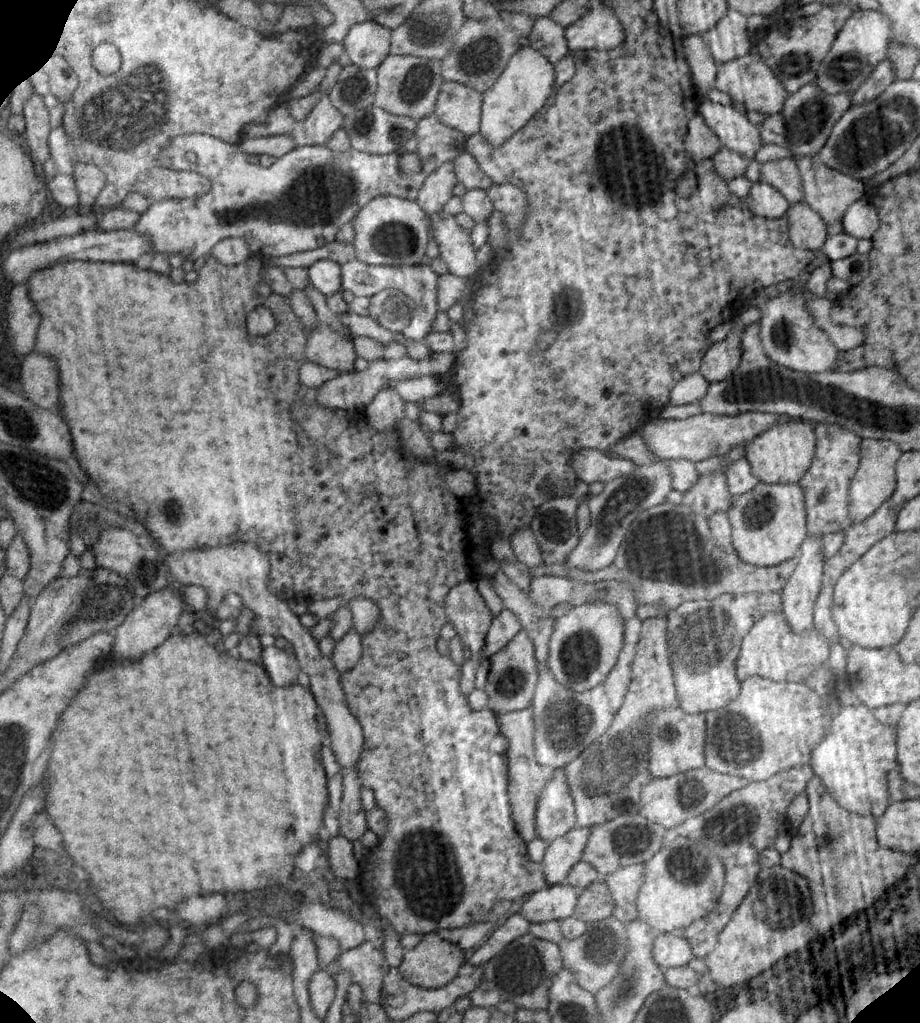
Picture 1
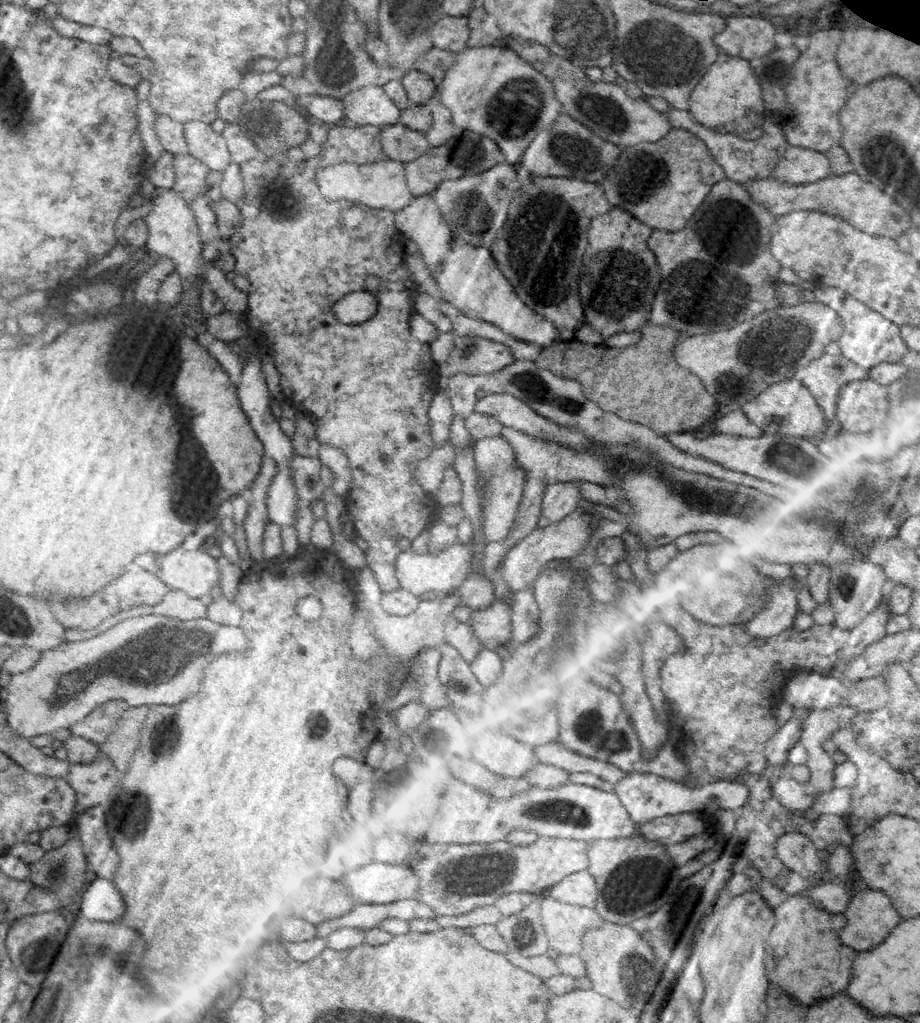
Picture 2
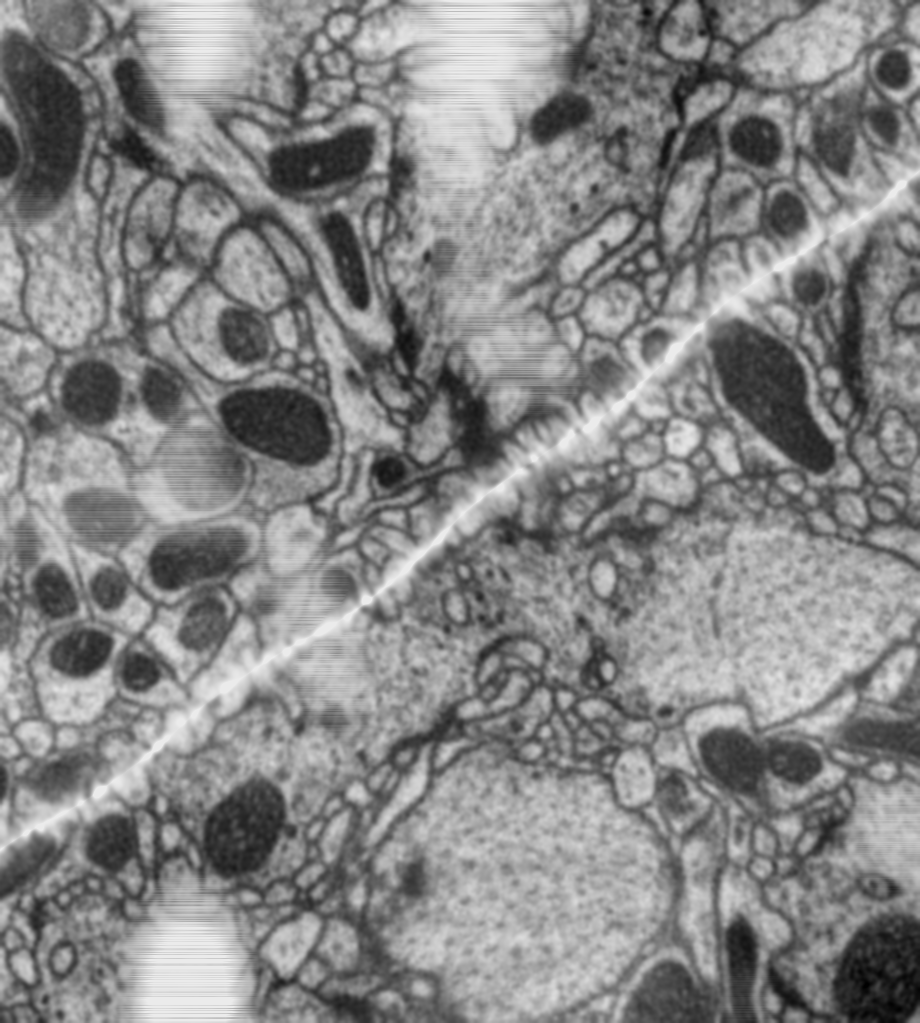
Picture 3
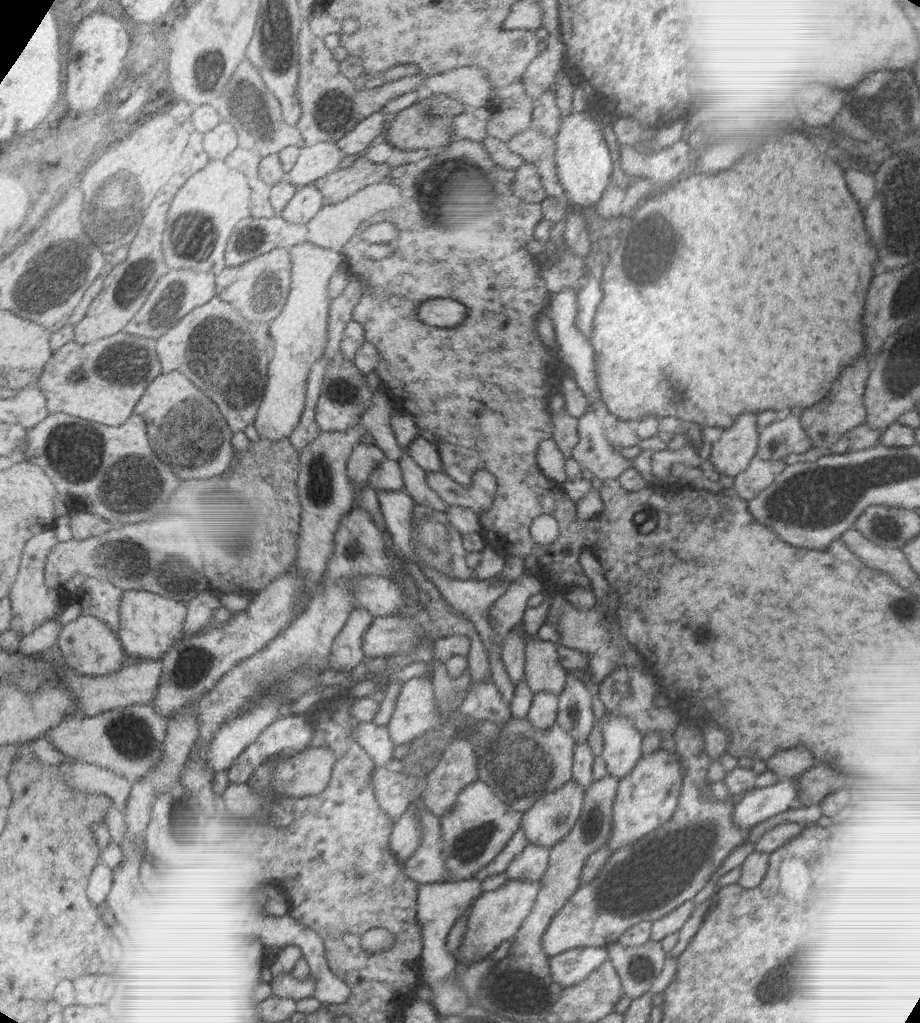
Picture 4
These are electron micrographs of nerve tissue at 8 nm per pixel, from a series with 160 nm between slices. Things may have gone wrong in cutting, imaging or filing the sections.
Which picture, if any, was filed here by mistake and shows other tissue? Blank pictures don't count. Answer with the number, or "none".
none

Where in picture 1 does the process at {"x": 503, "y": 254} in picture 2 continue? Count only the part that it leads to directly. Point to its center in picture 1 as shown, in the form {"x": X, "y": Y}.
{"x": 677, "y": 742}

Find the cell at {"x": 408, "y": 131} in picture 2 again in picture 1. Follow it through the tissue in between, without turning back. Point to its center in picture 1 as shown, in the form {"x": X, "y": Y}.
{"x": 564, "y": 854}

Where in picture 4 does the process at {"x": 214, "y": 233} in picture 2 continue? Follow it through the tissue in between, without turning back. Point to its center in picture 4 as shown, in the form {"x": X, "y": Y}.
{"x": 536, "y": 146}

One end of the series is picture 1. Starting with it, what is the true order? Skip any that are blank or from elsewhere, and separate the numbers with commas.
1, 3, 4, 2

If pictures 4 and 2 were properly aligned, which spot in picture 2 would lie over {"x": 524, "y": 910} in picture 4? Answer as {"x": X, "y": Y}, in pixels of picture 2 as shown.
{"x": 581, "y": 822}

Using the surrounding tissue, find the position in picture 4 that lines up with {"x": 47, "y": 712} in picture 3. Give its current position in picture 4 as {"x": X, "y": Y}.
{"x": 209, "y": 166}

